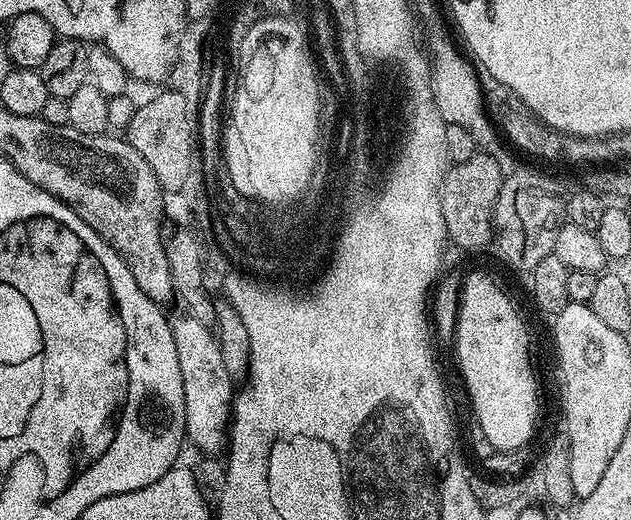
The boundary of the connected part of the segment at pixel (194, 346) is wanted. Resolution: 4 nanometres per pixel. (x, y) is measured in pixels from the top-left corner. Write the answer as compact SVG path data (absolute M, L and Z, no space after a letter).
M181 313L176 320L172 320L173 336L175 337L175 354L179 356L179 374L183 376L183 405L185 406L185 438L188 446L198 447L205 455L222 454L227 443L229 425L233 414L233 400L235 398L235 384L227 375L223 365L223 356L217 336L210 328L199 325L193 316Z

